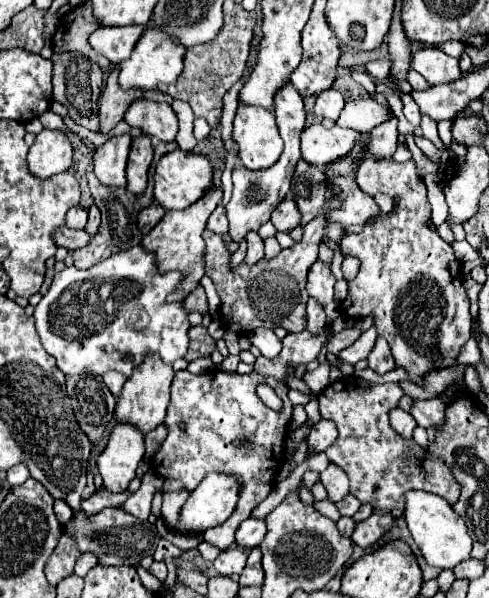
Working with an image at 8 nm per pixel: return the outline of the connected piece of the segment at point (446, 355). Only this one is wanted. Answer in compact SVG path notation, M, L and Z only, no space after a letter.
M366 159L360 167L358 167L358 173L356 173L356 183L360 185L360 189L364 193L368 193L370 197L374 197L376 193L384 193L388 197L400 197L398 199L398 205L394 207L394 211L390 211L388 214L380 214L376 221L366 221L364 223L364 229L362 233L356 233L356 235L346 235L340 243L342 243L342 253L344 255L352 255L352 257L358 257L360 259L360 273L356 275L356 279L348 281L348 296L339 306L340 311L346 315L346 317L354 317L354 319L362 319L362 317L374 317L374 327L376 327L376 333L380 337L384 337L392 349L392 355L394 355L394 361L398 367L406 369L406 373L410 375L410 379L416 383L416 385L424 385L424 375L428 371L438 371L438 369L448 369L448 367L458 367L458 353L460 349L466 345L466 341L470 339L470 327L472 327L472 321L470 321L470 301L464 293L464 287L462 287L462 269L460 269L460 261L454 257L454 251L448 243L444 243L436 231L430 231L424 221L430 219L430 203L428 203L428 197L426 197L426 185L418 179L416 175L416 165L414 161L408 161L408 163L396 163L396 161L374 161L374 159Z

